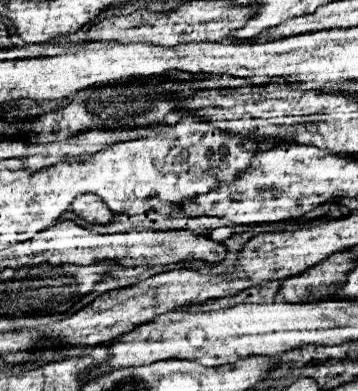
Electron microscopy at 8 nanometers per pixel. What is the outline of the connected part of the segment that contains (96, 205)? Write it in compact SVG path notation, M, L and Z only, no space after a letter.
M90 193L76 197L70 209L72 213L76 213L88 223L108 223L112 219L112 211L96 195L90 195Z

